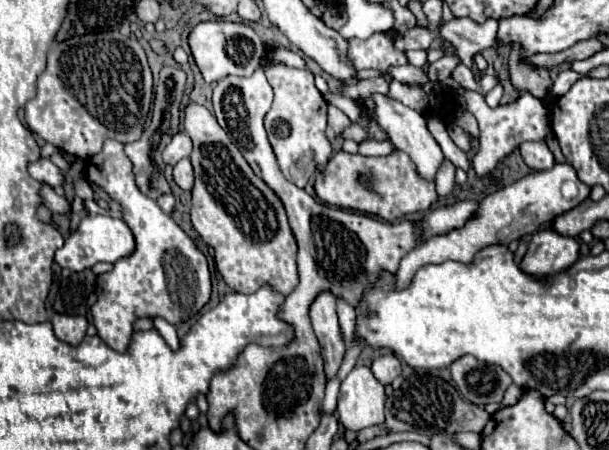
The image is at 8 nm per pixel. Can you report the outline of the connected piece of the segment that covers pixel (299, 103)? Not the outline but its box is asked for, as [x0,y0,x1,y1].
[265,64,331,188]

